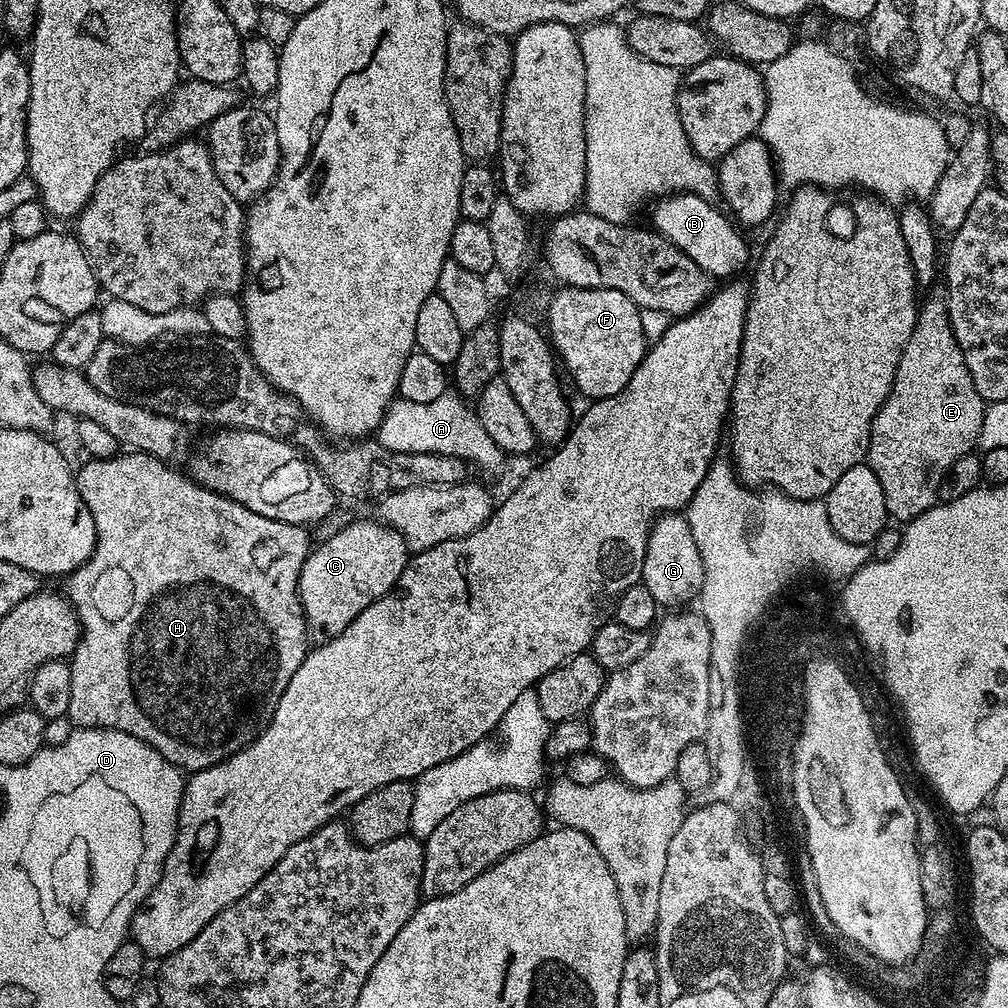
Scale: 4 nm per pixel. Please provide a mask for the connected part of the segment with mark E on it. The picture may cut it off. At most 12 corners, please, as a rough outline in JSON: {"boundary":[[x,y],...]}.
{"boundary":[[947,299],[919,305],[866,463],[907,522],[979,445]]}

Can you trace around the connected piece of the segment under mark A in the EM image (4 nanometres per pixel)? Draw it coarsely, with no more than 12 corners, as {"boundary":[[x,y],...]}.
{"boundary":[[452,390],[393,400],[374,436],[385,453],[506,459]]}

